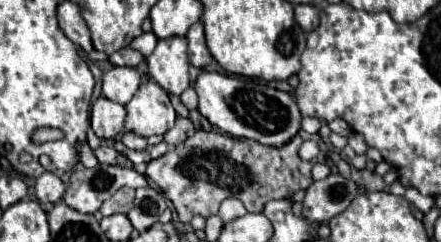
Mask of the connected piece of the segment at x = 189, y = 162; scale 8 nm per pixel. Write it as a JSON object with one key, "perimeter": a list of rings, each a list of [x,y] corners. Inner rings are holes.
{"perimeter":[[[199,130],[195,136],[187,138],[179,146],[171,146],[165,156],[151,160],[147,164],[147,176],[163,190],[163,194],[177,208],[181,222],[191,222],[193,216],[209,218],[217,214],[219,204],[225,198],[239,198],[249,212],[261,212],[263,204],[269,200],[289,198],[297,190],[305,190],[313,178],[311,168],[317,162],[325,162],[327,146],[319,134],[299,132],[287,146],[269,148],[253,140],[235,140],[227,134]],[[305,140],[315,140],[319,144],[319,156],[311,162],[303,162],[297,156],[299,146]]]}

